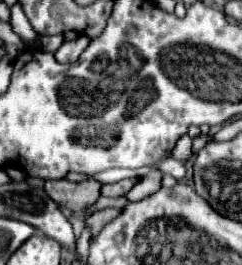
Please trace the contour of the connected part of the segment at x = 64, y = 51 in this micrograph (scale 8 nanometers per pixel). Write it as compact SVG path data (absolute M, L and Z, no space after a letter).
M81 35L73 41L67 41L55 51L55 59L59 63L75 63L79 59L79 55L83 53L83 49L87 47L87 43L89 43L89 39L85 35Z

